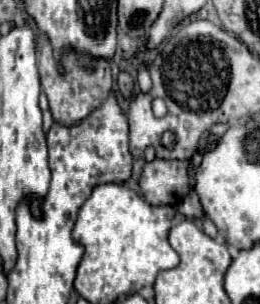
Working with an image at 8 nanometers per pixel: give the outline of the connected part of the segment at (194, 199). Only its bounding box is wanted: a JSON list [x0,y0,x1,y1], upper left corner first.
[179,189,205,219]

